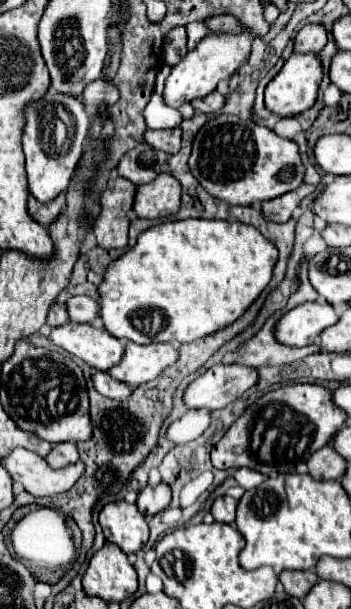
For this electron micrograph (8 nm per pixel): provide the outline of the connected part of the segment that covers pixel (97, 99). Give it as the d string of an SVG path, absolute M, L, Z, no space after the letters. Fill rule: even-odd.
M96 79L96 81L92 81L92 83L86 85L82 97L84 97L86 109L92 111L100 103L110 103L112 105L114 101L118 101L118 89L112 83L106 83L102 79Z

